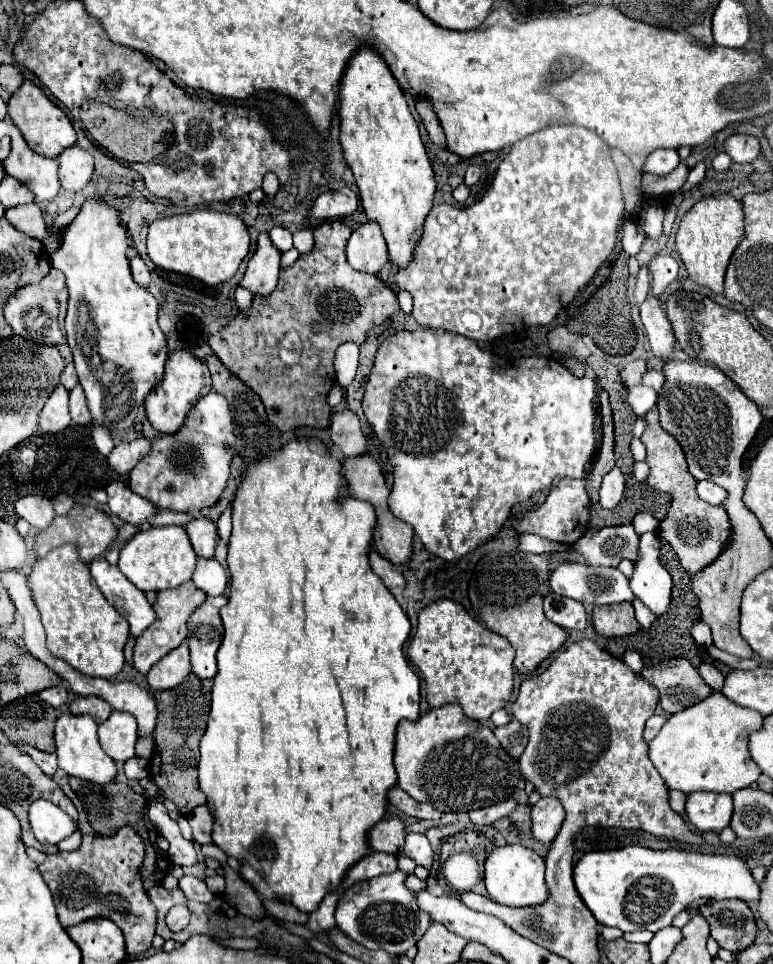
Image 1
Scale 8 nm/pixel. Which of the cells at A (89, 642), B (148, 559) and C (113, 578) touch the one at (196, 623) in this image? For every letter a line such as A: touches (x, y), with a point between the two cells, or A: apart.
A: apart
B: apart
C: apart

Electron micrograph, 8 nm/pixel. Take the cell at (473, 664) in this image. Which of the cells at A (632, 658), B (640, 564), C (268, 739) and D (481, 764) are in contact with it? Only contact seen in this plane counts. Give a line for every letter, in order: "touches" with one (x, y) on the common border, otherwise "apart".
A: apart
B: apart
C: touches (408, 660)
D: touches (462, 711)

